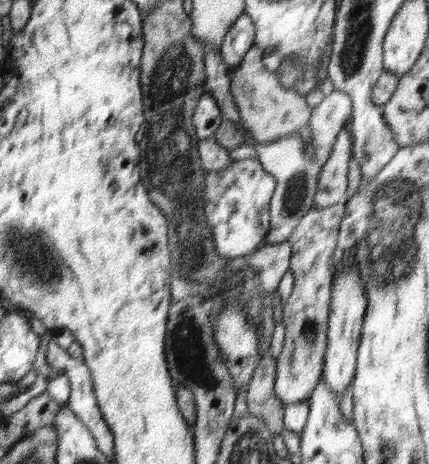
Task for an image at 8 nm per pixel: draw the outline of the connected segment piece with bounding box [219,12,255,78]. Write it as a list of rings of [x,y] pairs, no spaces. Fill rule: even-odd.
[[[243,12],[236,22],[228,29],[224,42],[219,50],[223,58],[223,63],[228,68],[227,76],[232,77],[232,70],[239,67],[243,56],[248,49],[255,44],[255,24],[245,12]]]

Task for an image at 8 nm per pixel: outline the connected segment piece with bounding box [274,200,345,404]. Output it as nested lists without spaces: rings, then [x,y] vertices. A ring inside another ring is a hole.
[[[344,200],[327,206],[324,210],[318,210],[318,207],[312,205],[287,240],[292,247],[289,271],[293,272],[294,286],[289,299],[282,306],[285,339],[277,358],[274,381],[275,395],[284,404],[308,401],[323,374],[331,284],[334,277],[331,262],[344,208]]]

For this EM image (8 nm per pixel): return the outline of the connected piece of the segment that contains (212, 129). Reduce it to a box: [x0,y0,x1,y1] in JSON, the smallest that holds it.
[191,91,223,141]

